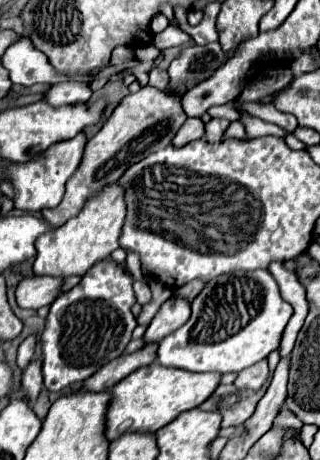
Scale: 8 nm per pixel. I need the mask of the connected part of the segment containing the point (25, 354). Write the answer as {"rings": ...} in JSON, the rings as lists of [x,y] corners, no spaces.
{"rings":[[[28,335],[20,343],[20,347],[18,347],[18,367],[20,369],[24,369],[30,363],[30,359],[34,355],[34,347],[36,347],[36,335]]]}

